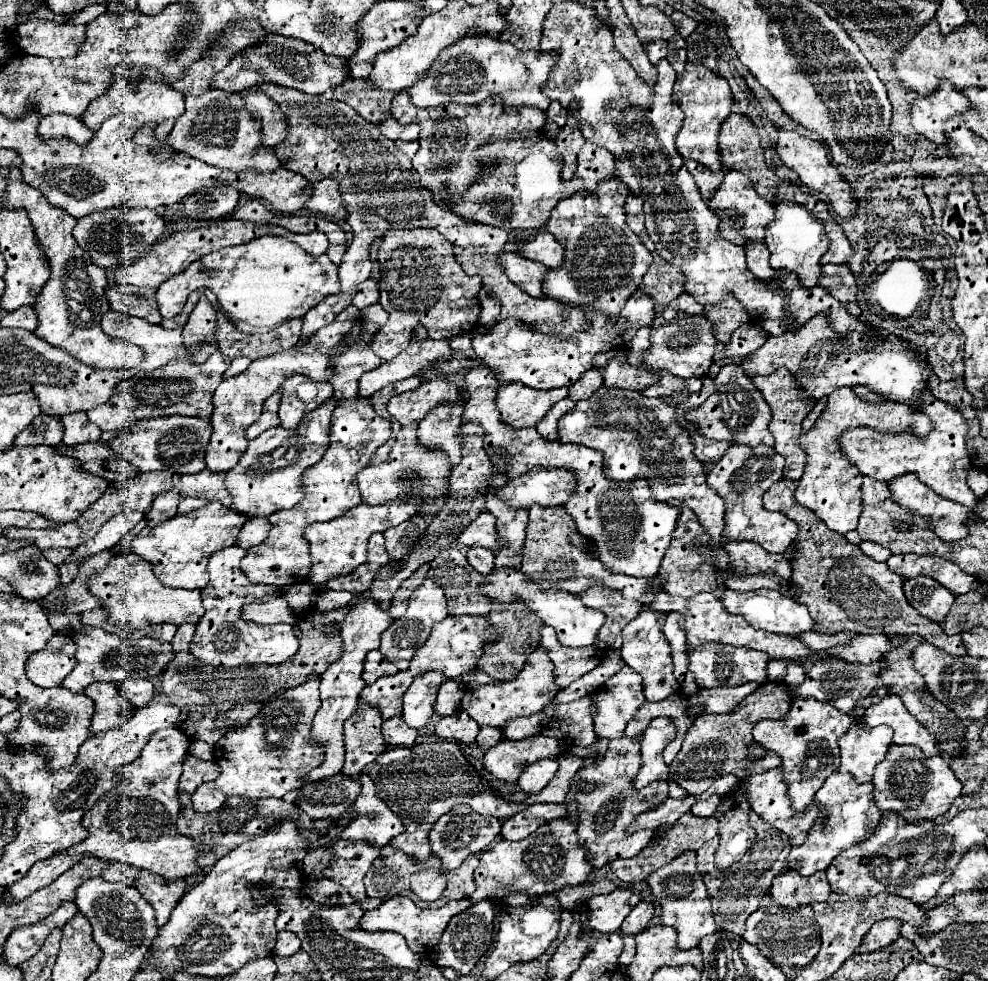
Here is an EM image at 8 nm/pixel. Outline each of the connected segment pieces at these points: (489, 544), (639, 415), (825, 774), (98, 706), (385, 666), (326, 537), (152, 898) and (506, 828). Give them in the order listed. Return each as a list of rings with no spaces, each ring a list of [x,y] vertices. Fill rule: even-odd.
[[[481,512],[481,516],[459,536],[459,542],[465,546],[485,546],[495,552],[497,548],[503,548],[503,540],[497,536],[495,516],[491,512]]]
[[[601,386],[591,398],[579,400],[575,410],[567,412],[559,420],[559,440],[603,450],[605,474],[613,480],[627,482],[637,476],[645,476],[659,502],[667,502],[669,498],[683,500],[683,504],[697,514],[705,530],[715,540],[715,566],[723,572],[723,576],[733,576],[735,572],[727,568],[727,554],[719,548],[719,538],[725,528],[725,502],[713,488],[707,486],[707,478],[701,472],[703,464],[693,456],[691,436],[673,420],[677,412],[673,402],[683,398],[683,394],[677,394],[671,400],[647,398],[639,392]]]
[[[797,696],[787,712],[787,718],[761,720],[753,728],[753,738],[781,758],[785,778],[791,782],[789,796],[795,810],[805,810],[815,798],[815,792],[837,770],[837,740],[849,730],[851,722],[853,718],[849,718],[845,712],[839,712],[833,704]]]
[[[113,682],[89,684],[89,688],[85,688],[85,694],[95,702],[95,714],[89,726],[91,736],[119,728],[135,712],[135,706],[129,704],[127,696]]]
[[[371,650],[367,652],[365,658],[365,670],[363,670],[363,680],[365,684],[373,684],[377,678],[381,676],[387,676],[387,674],[397,674],[399,668],[385,660],[385,656],[379,652],[379,650]]]
[[[405,488],[405,496],[399,496],[397,500],[391,500],[383,506],[367,506],[361,502],[361,506],[351,508],[343,516],[329,520],[329,522],[315,522],[305,528],[305,538],[309,542],[309,552],[311,552],[311,566],[309,566],[309,584],[315,588],[323,588],[325,582],[337,578],[337,576],[347,576],[355,572],[359,564],[365,562],[367,558],[367,540],[375,532],[385,532],[387,528],[399,526],[401,522],[409,520],[411,516],[419,514],[421,506],[419,492],[413,488]]]
[[[141,870],[137,874],[135,886],[151,902],[155,916],[157,916],[157,924],[163,926],[163,924],[167,924],[171,910],[181,900],[187,884],[165,884],[165,880],[161,880],[161,876],[153,876],[153,874]]]
[[[533,804],[527,806],[523,812],[515,814],[513,818],[503,822],[501,836],[505,840],[523,840],[529,834],[533,834],[539,826],[557,820],[561,816],[567,816],[565,804]]]

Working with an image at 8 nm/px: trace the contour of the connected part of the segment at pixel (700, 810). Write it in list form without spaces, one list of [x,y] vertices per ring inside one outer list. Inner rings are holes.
[[[711,796],[707,800],[697,800],[697,804],[691,808],[691,812],[695,816],[713,816],[713,812],[717,810],[717,804],[719,804],[719,796]]]

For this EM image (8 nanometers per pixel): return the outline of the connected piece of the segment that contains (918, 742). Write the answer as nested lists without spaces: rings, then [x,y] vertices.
[[[889,695],[887,698],[883,698],[879,704],[871,704],[865,710],[863,720],[869,726],[887,724],[893,728],[894,744],[919,746],[927,756],[939,754],[933,734],[929,734],[925,726],[917,724],[917,720],[907,712],[907,708],[903,706],[903,700],[899,700],[897,695]]]

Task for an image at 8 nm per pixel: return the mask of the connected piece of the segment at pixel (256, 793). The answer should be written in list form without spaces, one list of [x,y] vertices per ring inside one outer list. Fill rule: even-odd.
[[[313,674],[307,676],[303,684],[279,692],[245,726],[229,730],[217,742],[219,748],[215,750],[215,760],[221,766],[221,776],[215,782],[201,784],[191,794],[193,810],[201,814],[213,812],[229,796],[283,798],[287,792],[297,790],[303,778],[325,758],[323,744],[311,738],[311,724],[319,706],[319,676]]]

